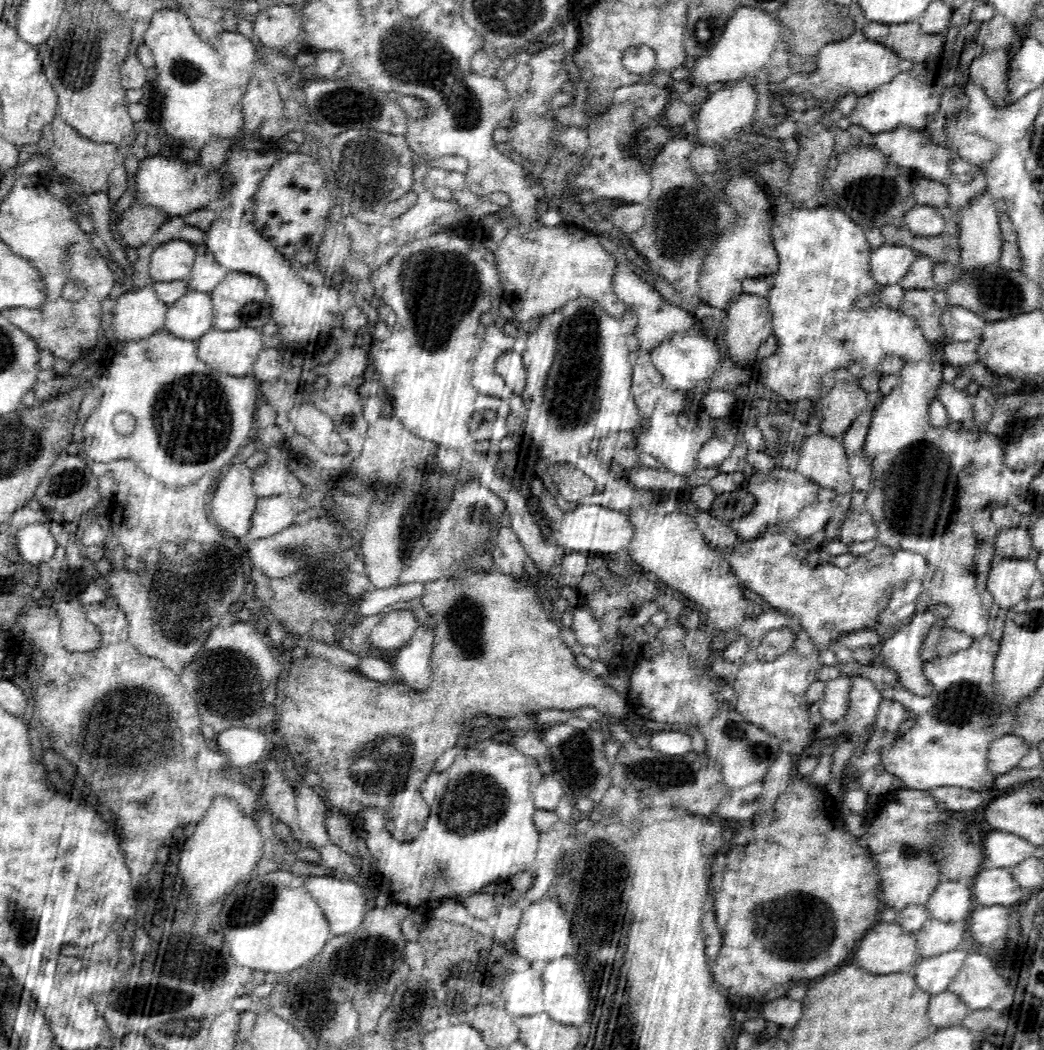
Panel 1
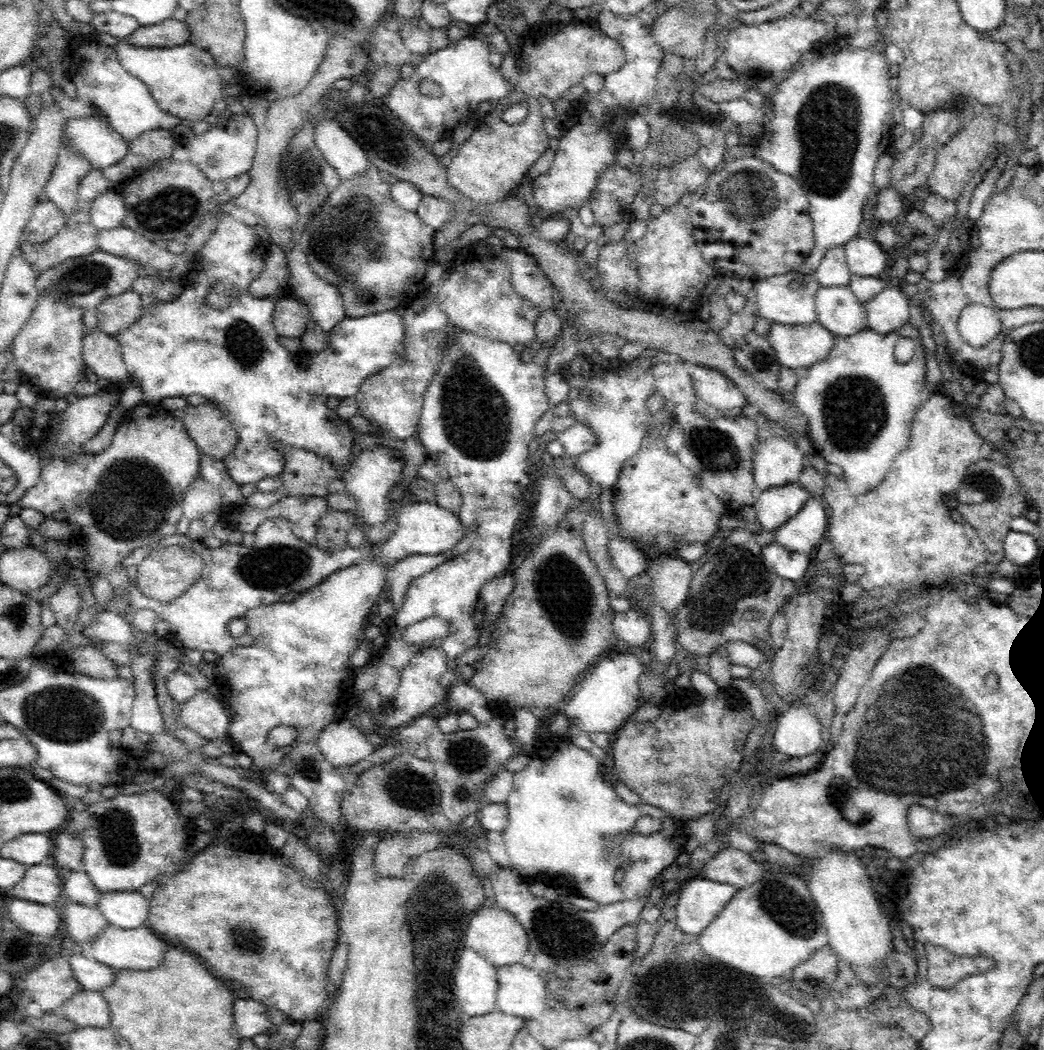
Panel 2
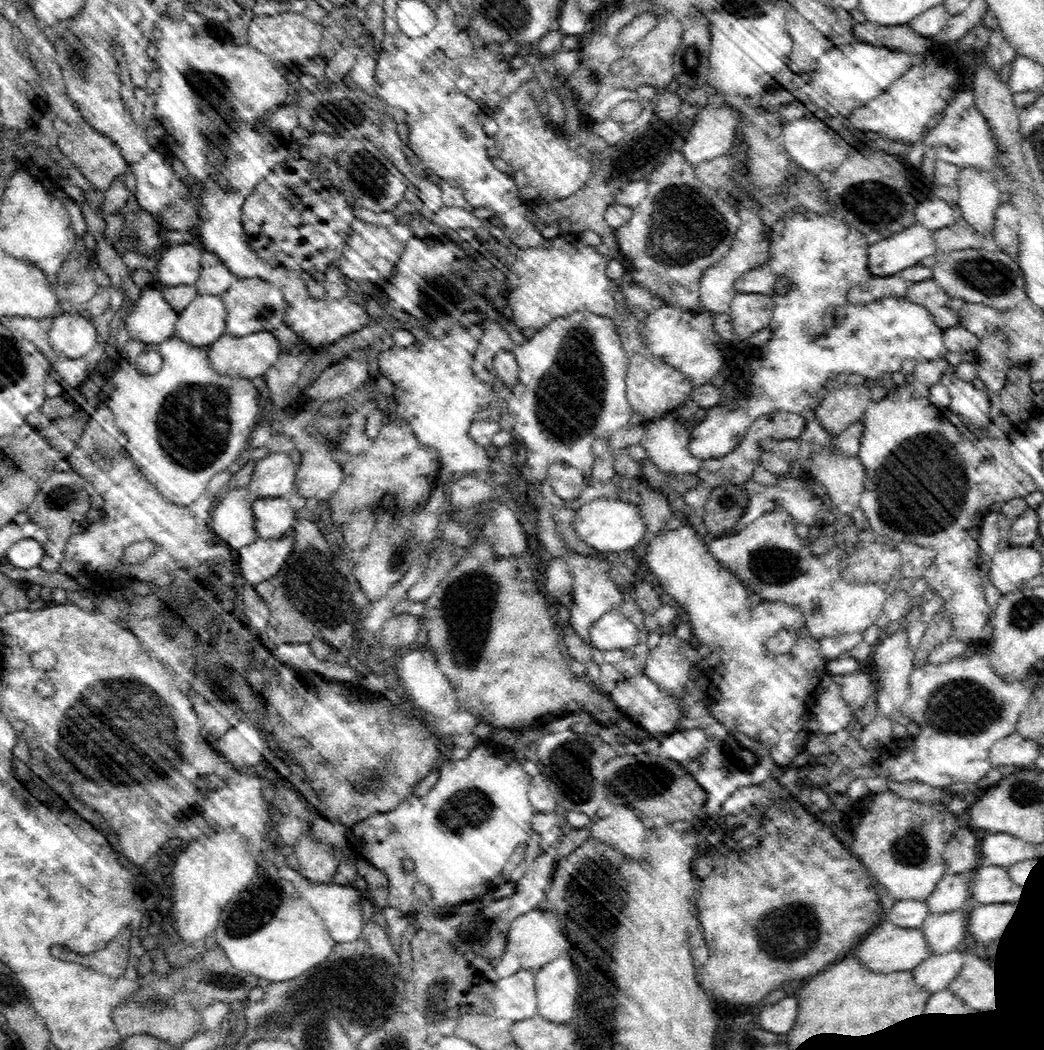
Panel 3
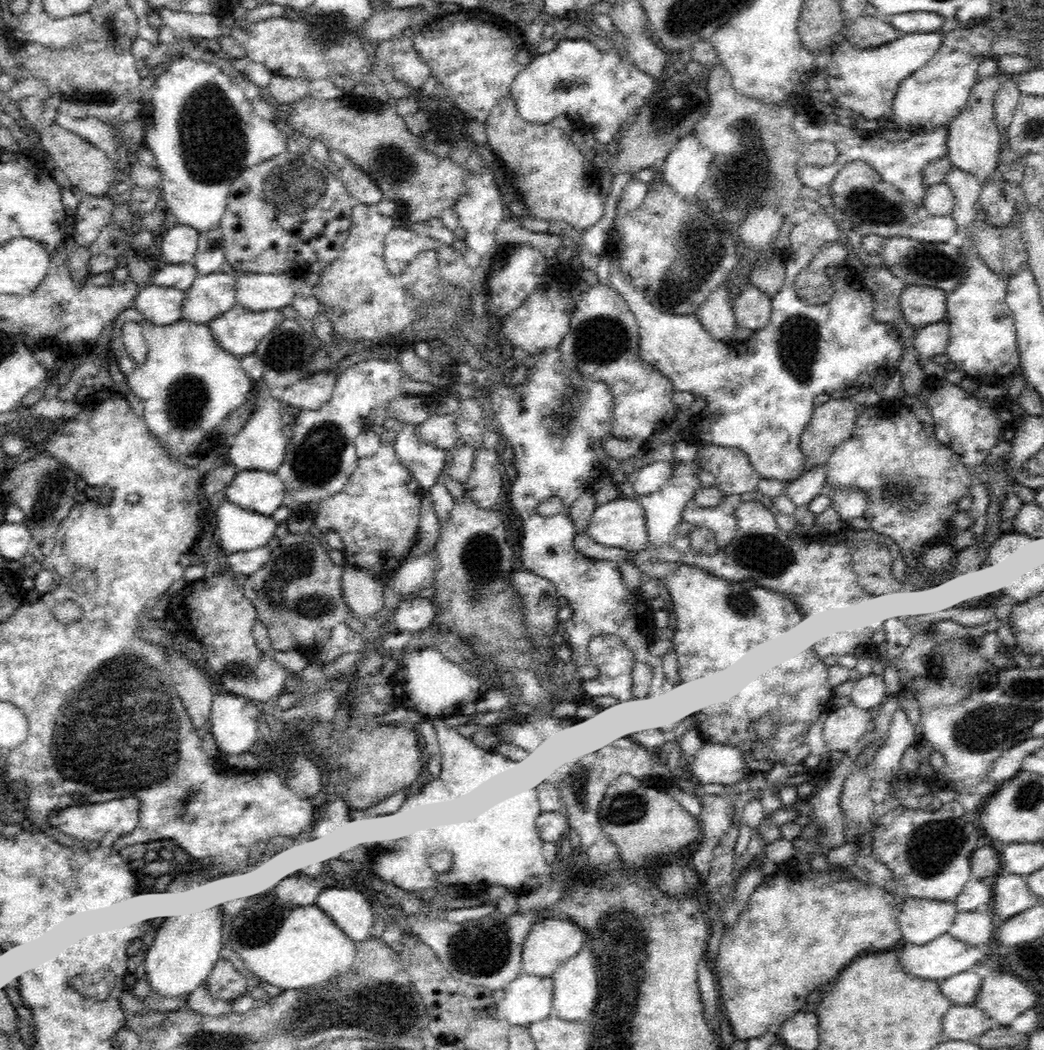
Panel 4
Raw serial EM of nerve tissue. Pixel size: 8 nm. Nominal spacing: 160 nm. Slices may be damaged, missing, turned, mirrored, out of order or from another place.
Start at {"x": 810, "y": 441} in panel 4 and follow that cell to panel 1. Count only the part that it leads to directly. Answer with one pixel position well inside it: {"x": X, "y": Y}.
{"x": 841, "y": 404}

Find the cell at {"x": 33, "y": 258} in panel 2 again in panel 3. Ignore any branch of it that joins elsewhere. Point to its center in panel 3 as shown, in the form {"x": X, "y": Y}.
{"x": 961, "y": 236}

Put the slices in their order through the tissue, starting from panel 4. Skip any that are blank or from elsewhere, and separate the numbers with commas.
4, 2, 3, 1

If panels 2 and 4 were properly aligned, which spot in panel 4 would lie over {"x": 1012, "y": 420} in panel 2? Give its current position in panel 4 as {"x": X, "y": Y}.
{"x": 27, "y": 410}

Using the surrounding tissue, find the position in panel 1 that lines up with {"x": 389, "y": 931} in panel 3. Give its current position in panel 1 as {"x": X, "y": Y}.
{"x": 393, "y": 922}

